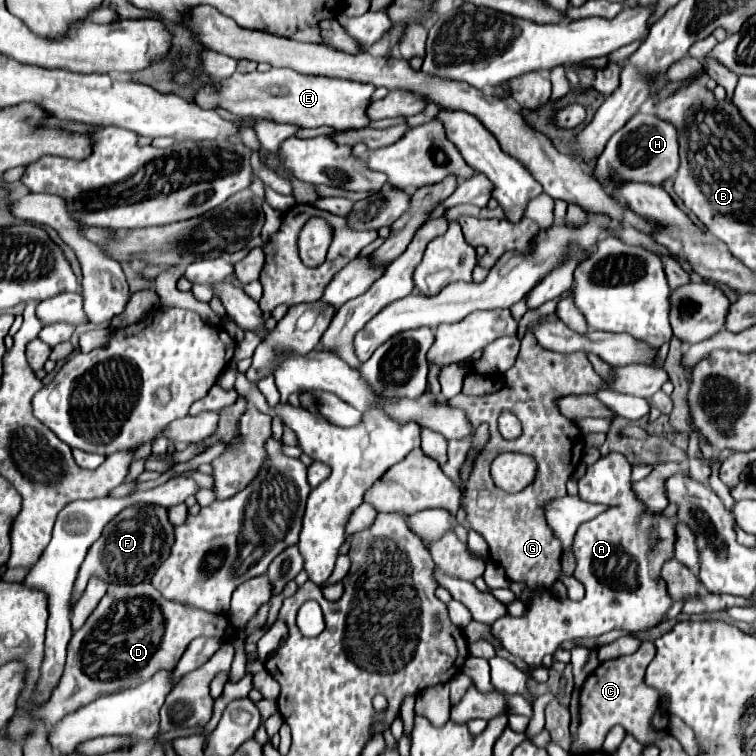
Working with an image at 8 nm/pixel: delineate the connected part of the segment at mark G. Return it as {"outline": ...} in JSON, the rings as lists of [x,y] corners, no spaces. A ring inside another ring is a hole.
{"outline":[[[532,330],[524,332],[518,360],[504,374],[504,378],[506,386],[494,394],[458,394],[448,402],[452,408],[466,410],[474,428],[482,422],[490,424],[490,442],[476,458],[466,486],[468,494],[462,498],[462,504],[466,506],[470,528],[482,534],[488,542],[490,560],[500,564],[512,582],[526,582],[532,590],[550,590],[562,572],[562,542],[554,536],[544,512],[550,500],[562,498],[566,494],[566,482],[582,460],[582,452],[586,446],[584,434],[580,432],[576,422],[560,414],[558,400],[570,394],[598,394],[608,386],[604,386],[604,380],[600,380],[600,376],[594,372],[584,352],[558,354],[546,350],[536,342]],[[502,410],[510,410],[522,422],[522,436],[516,440],[506,440],[506,452],[524,452],[534,456],[538,462],[536,482],[518,494],[508,494],[500,490],[490,476],[492,460],[504,452],[504,438],[498,432],[498,416],[502,414]]]}

